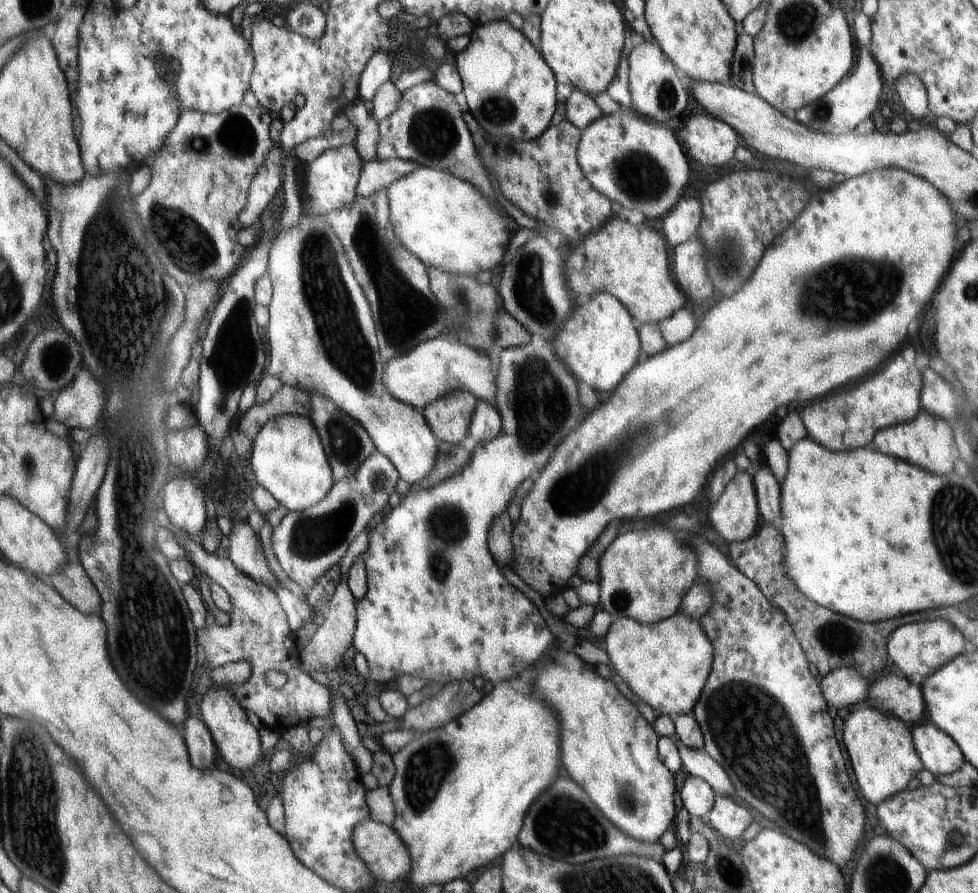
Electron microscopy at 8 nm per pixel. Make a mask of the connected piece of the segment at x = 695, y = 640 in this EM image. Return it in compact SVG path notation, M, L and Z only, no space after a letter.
M680 610L669 619L651 625L639 623L632 618L614 616L601 646L608 654L610 664L614 666L617 675L626 682L638 698L653 708L656 716L690 714L712 668L713 648L699 619L691 619Z

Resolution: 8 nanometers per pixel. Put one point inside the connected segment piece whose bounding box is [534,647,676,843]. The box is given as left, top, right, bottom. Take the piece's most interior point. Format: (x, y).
(608, 748)

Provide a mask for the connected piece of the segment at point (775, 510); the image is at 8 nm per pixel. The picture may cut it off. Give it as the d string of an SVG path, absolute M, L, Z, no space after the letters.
M764 461L761 467L751 471L757 493L757 505L761 508L762 522L771 522L777 526L780 512L779 482Z

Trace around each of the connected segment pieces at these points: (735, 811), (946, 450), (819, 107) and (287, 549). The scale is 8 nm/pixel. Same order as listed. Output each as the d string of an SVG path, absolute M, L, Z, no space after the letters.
M717 795L716 806L708 814L709 823L714 835L722 841L729 838L740 838L746 826L752 822L750 812L736 804L729 796Z
M922 409L921 414L909 423L890 426L878 432L878 440L874 440L872 448L878 448L878 452L886 452L888 456L898 456L898 460L910 460L910 464L934 472L934 475L950 475L956 458L959 458L950 423L944 417L936 417Z
M860 47L854 74L846 76L836 88L833 88L822 99L796 111L795 120L805 125L806 128L821 133L844 134L854 130L854 126L865 121L878 106L878 98L880 98L882 88L884 88L883 76L880 76L880 71L870 50L867 47Z
M377 450L356 475L334 483L320 502L300 512L290 510L283 515L273 526L271 540L274 556L284 574L308 594L316 580L328 572L330 566L338 564L350 542L354 542L354 538L370 524L374 514L380 514L380 510L386 508L398 482L400 473L397 468Z

